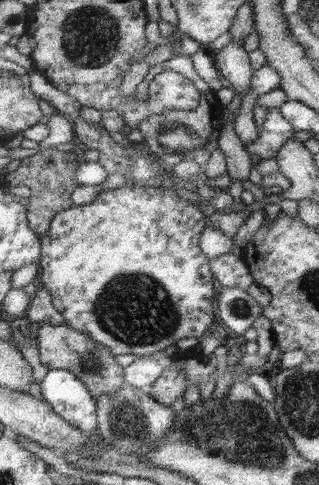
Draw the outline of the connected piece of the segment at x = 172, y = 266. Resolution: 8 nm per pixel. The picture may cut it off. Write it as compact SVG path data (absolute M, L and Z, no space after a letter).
M129 182L122 187L100 191L95 199L91 201L91 203L78 206L74 205L71 209L66 209L61 213L58 213L51 222L51 228L47 230L47 234L40 236L41 241L43 241L43 257L38 263L41 267L38 284L45 285L47 288L49 288L49 292L51 292L51 295L53 296L53 303L55 304L55 307L57 307L57 309L64 315L67 324L73 326L73 328L81 332L91 334L91 336L95 338L95 342L107 345L108 348L111 348L111 352L113 352L113 354L129 355L129 353L132 353L133 355L141 356L163 351L165 347L175 345L179 339L185 339L185 337L194 337L198 339L201 337L201 335L205 335L205 333L207 333L207 329L211 327L211 323L215 321L215 307L213 307L213 305L215 305L215 299L217 299L219 295L219 286L215 281L213 271L211 271L210 259L207 257L207 255L205 255L205 253L203 253L203 249L201 249L201 234L203 234L203 230L205 230L205 228L207 228L207 217L205 217L205 213L199 209L198 204L193 200L193 198L184 199L179 197L175 189L169 190L165 189L165 187L161 189L151 187L146 184L143 185L142 183L135 184Z

